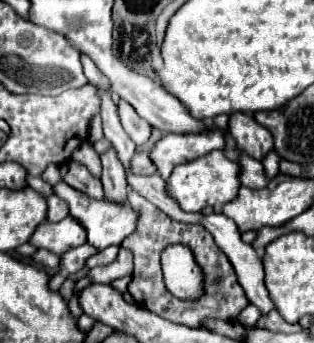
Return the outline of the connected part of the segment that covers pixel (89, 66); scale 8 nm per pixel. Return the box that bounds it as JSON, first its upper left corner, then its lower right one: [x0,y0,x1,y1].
[81,54,109,86]

